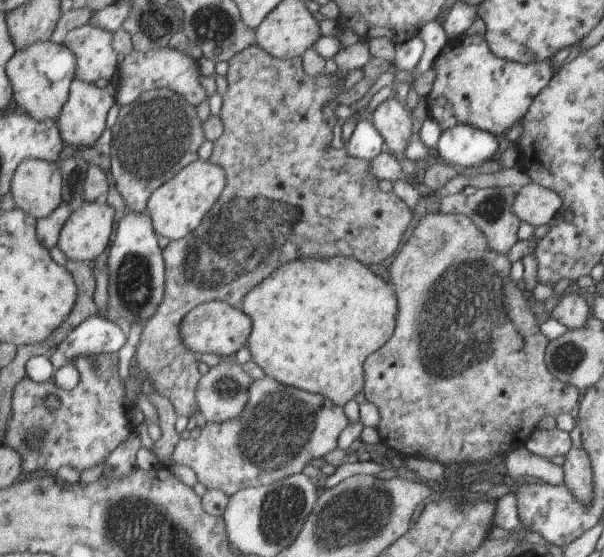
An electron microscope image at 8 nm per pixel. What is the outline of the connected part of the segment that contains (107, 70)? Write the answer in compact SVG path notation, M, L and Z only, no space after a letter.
M92 23L84 24L70 32L66 44L78 57L78 78L90 84L102 78L113 82L118 60L110 46L112 32Z

